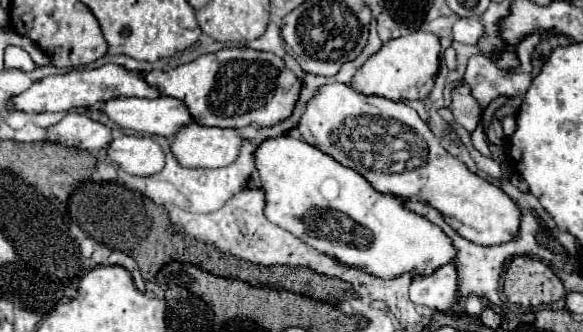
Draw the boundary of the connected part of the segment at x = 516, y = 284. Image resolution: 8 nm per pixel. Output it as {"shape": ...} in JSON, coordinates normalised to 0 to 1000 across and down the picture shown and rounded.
{"shape":[[[883,771],[866,819],[870,910],[897,928],[928,928],[959,904],[959,837],[942,801],[907,771]]]}

